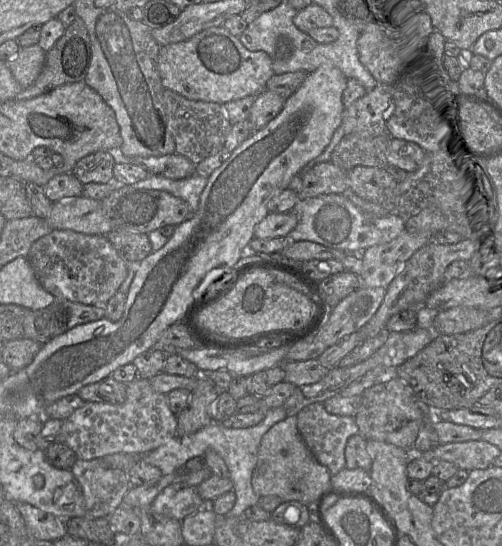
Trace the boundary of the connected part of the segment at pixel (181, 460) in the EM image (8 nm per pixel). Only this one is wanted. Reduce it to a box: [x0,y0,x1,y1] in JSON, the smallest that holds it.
[142,406,287,517]

